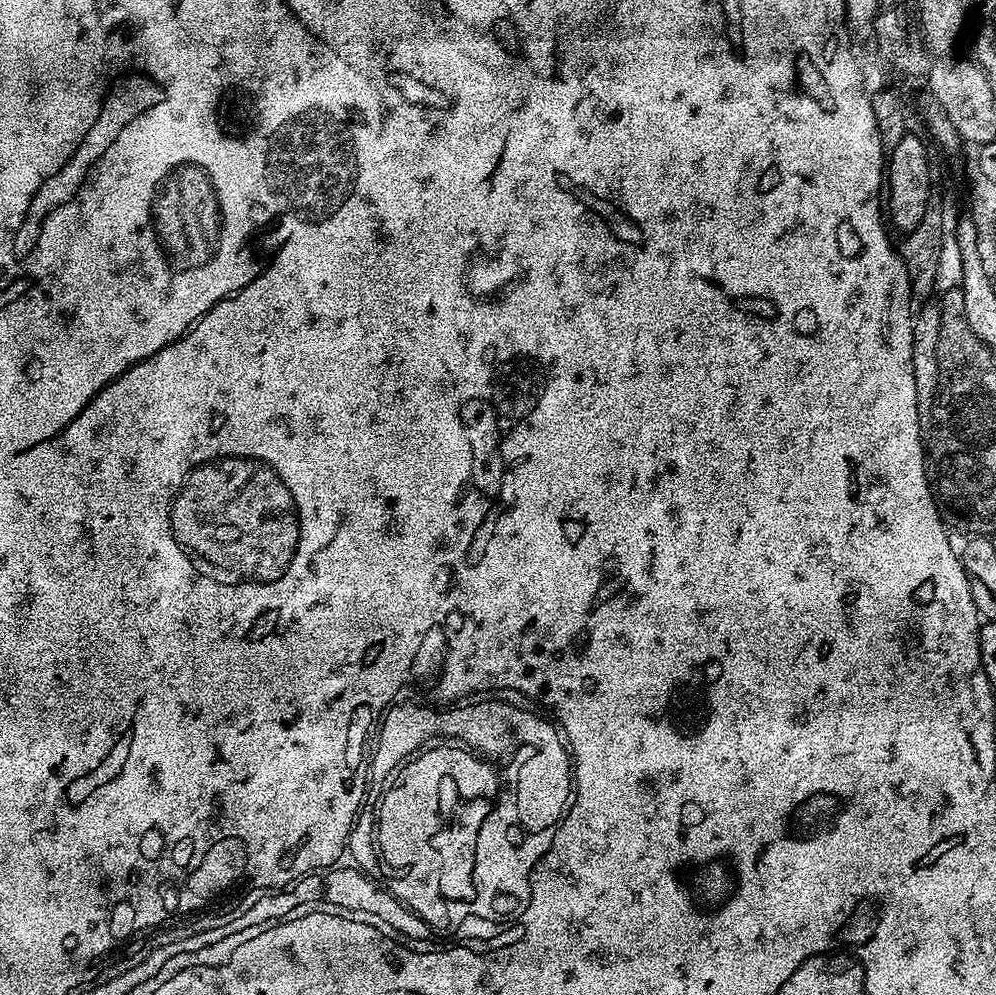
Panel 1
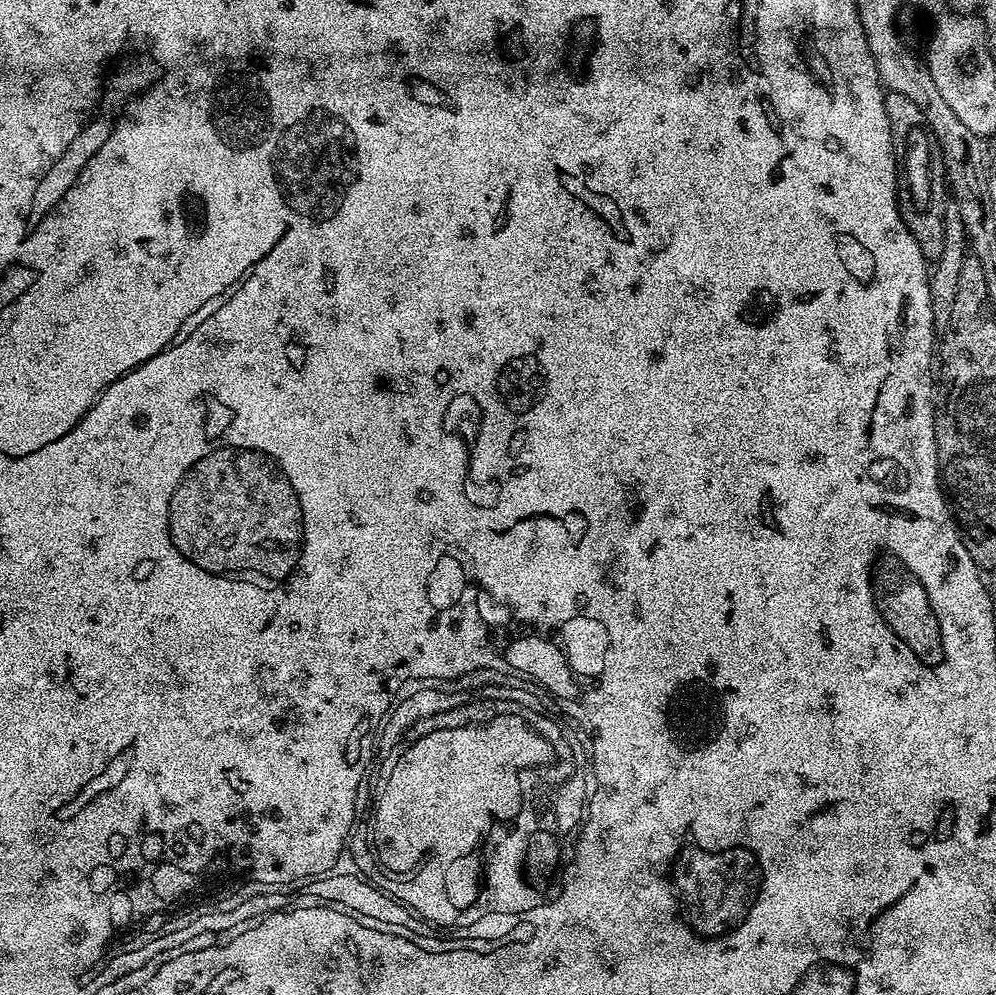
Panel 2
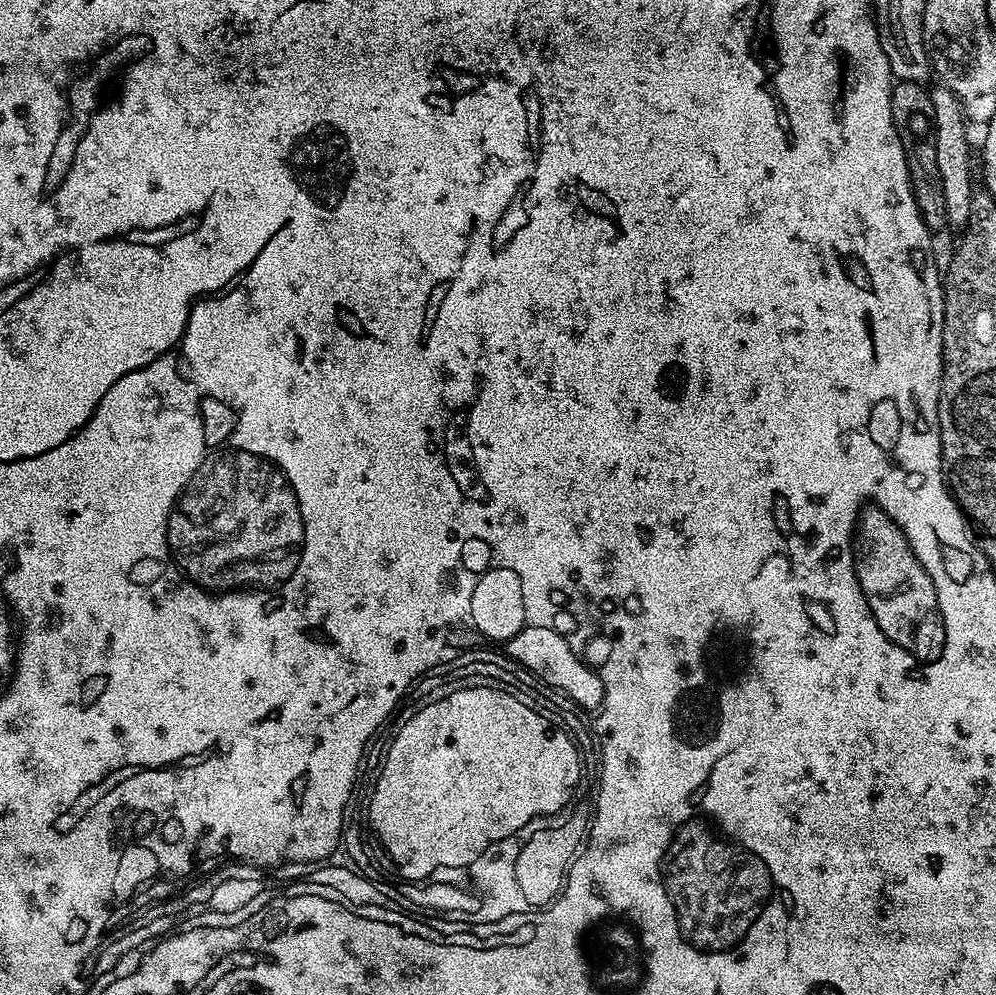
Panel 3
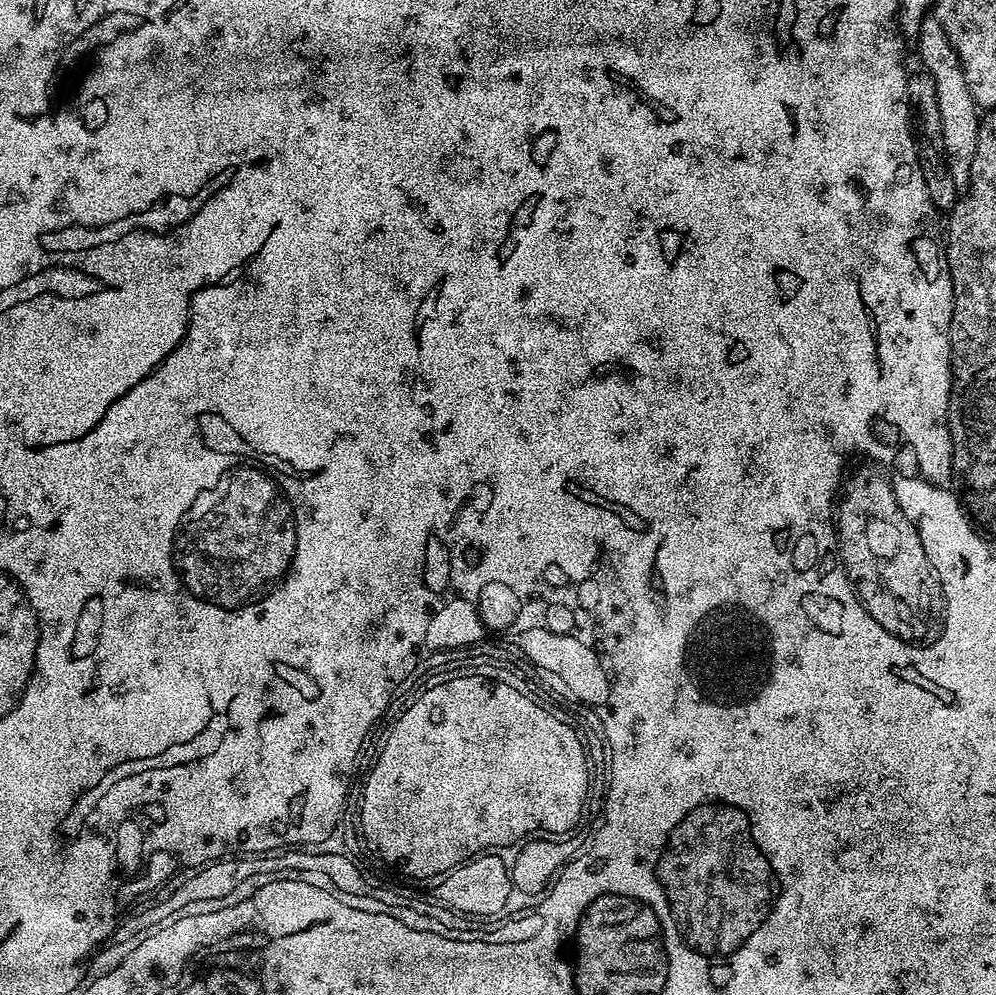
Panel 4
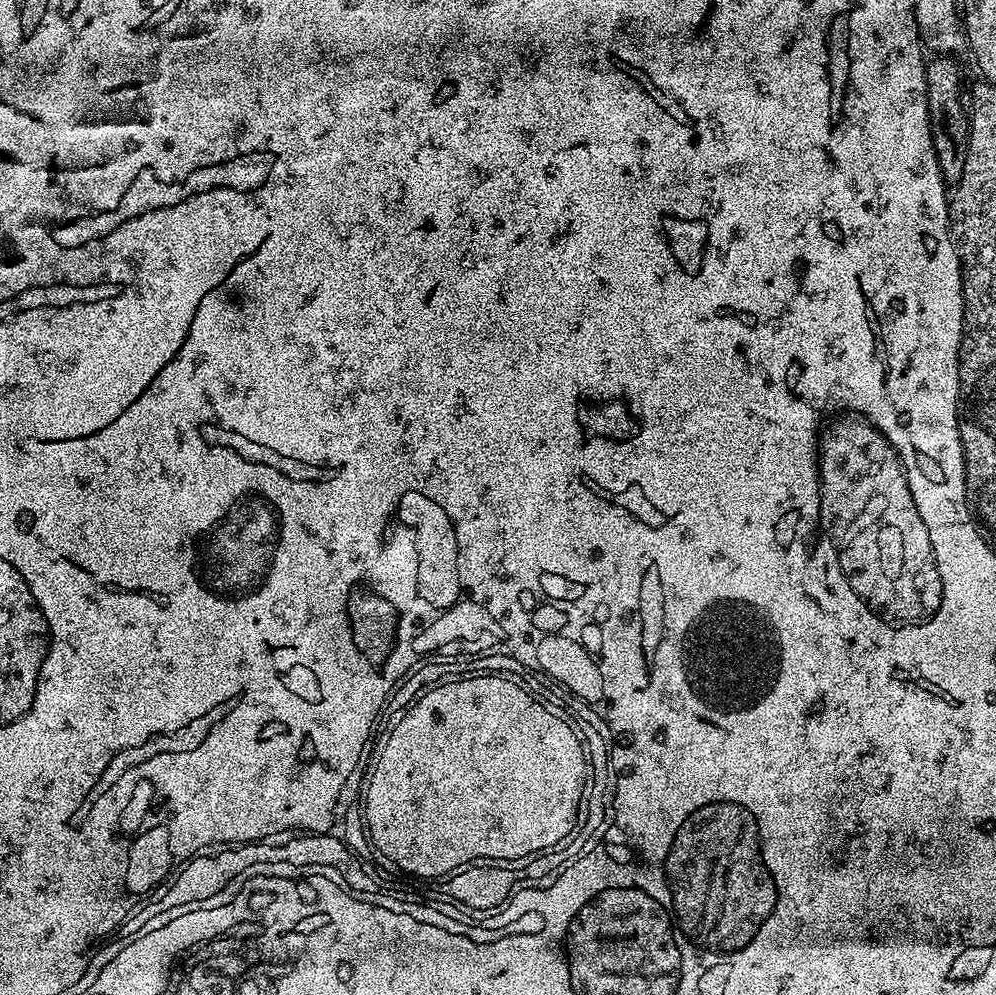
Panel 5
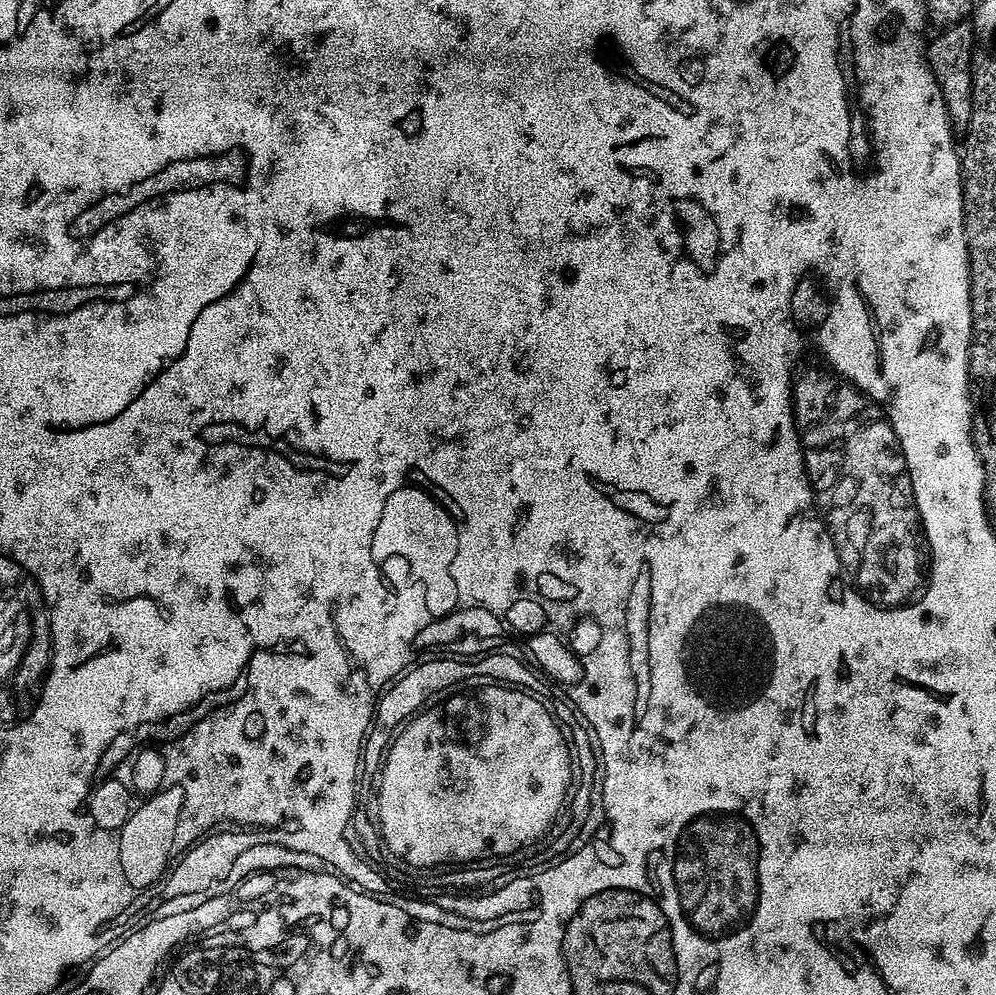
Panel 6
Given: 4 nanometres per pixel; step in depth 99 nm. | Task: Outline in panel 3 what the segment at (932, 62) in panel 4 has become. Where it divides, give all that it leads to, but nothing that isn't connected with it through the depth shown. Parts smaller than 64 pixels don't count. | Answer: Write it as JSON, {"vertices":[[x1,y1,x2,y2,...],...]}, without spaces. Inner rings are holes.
{"vertices":[[943,84,931,89,932,115,932,151,938,165,938,190,946,207,945,223,950,229,962,230,968,224,972,213,972,178,970,176,970,148,966,136,967,119,961,110,960,100]]}

